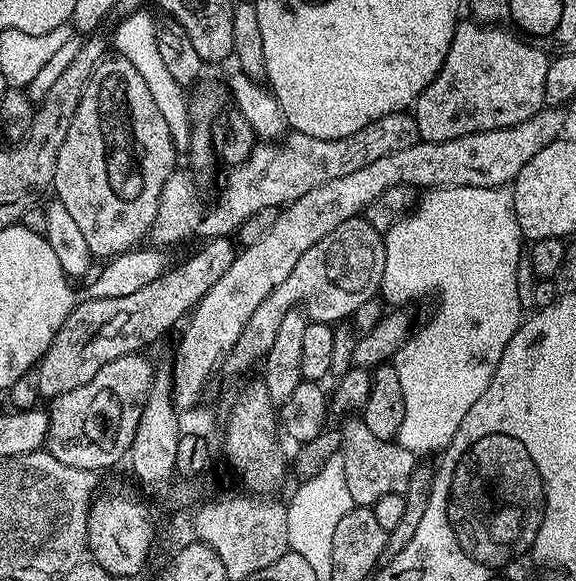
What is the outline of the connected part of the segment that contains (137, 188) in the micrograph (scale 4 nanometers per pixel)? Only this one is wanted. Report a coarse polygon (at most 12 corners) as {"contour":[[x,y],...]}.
{"contour":[[104,57],[54,197],[92,259],[150,235],[177,155],[141,72]]}

